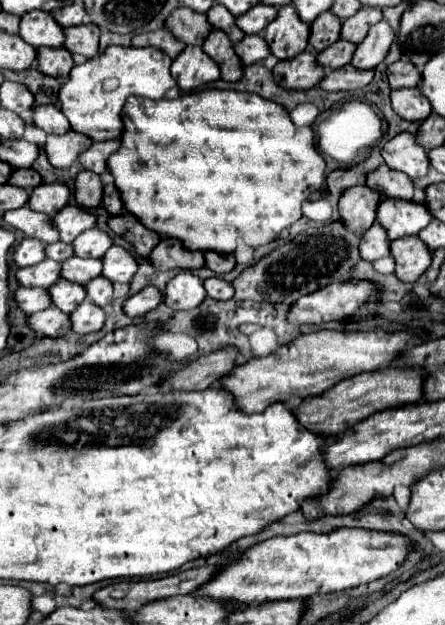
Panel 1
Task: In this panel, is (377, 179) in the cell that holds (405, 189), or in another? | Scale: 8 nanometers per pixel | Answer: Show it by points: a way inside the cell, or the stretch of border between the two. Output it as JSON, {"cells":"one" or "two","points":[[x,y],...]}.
{"cells":"one","points":[[384,181]]}

